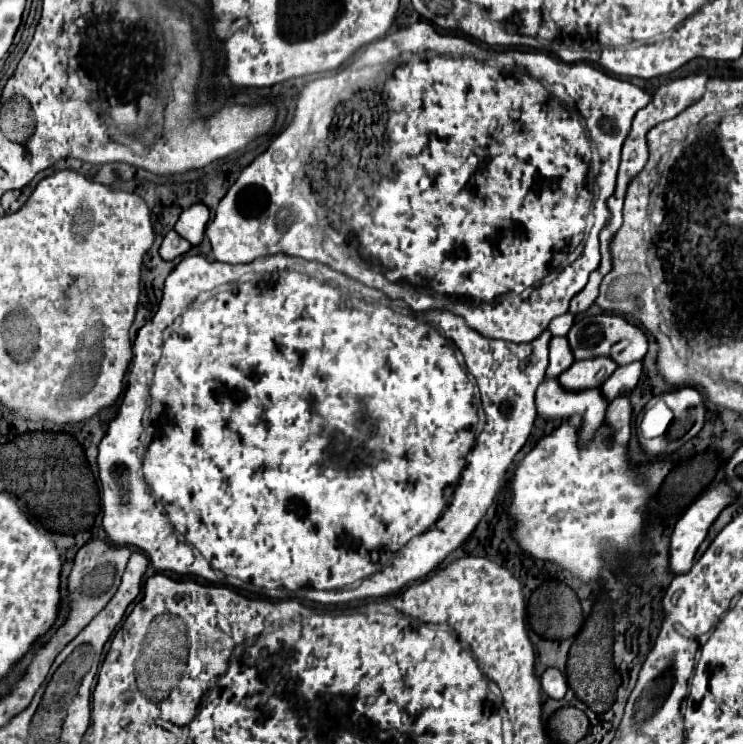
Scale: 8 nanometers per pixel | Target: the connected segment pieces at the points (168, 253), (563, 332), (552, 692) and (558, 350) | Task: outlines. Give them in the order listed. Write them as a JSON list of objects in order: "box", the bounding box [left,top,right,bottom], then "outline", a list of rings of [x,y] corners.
[{"box":[159,230,191,260],"outline":[[[171,230],[165,238],[163,238],[163,244],[161,244],[161,250],[159,250],[159,254],[161,254],[161,258],[163,260],[175,260],[177,256],[183,256],[185,252],[189,252],[189,248],[191,248],[191,244],[185,240],[185,238],[181,238],[175,230]]]},{"box":[549,312,575,336],"outline":[[[569,312],[563,314],[563,316],[559,316],[559,318],[555,318],[549,324],[549,330],[553,332],[553,336],[566,336],[571,328],[571,324],[573,324],[573,318],[575,316],[571,316]]]},{"box":[541,668,567,700],"outline":[[[557,668],[545,670],[545,674],[541,676],[541,686],[543,686],[543,692],[555,700],[561,700],[567,692],[567,680]]]},{"box":[547,338,573,376],"outline":[[[553,338],[551,348],[549,348],[549,368],[547,376],[559,376],[573,364],[571,356],[571,346],[567,344],[567,338]]]}]

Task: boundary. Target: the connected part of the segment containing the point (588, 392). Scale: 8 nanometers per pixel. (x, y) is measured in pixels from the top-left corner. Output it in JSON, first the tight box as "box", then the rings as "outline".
{"box":[537,378,607,442],"outline":[[[545,378],[537,388],[537,412],[543,418],[567,420],[573,414],[583,416],[583,428],[579,430],[583,442],[591,440],[595,430],[603,424],[607,404],[601,386],[585,388],[583,392],[567,392],[565,388],[559,388],[559,378]]]}

